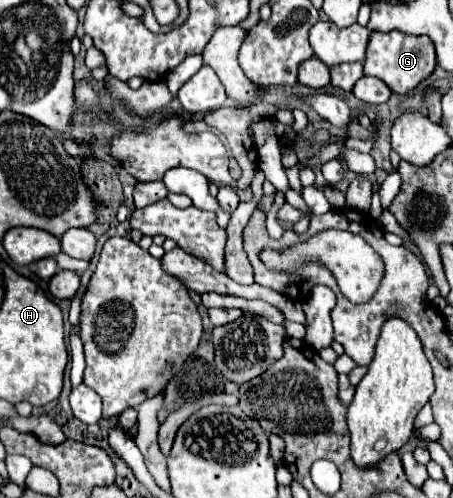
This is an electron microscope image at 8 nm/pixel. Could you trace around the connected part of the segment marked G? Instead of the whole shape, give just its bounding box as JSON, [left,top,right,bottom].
[364,31,436,93]

